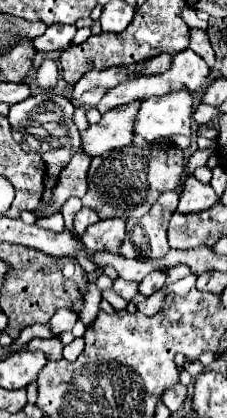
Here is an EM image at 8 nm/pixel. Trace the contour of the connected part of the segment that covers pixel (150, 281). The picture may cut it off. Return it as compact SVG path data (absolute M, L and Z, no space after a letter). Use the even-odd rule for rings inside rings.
M161 270L151 272L149 276L145 276L145 278L139 282L139 294L151 296L155 290L159 290L159 288L165 284L165 278L167 278L167 274L161 272Z

